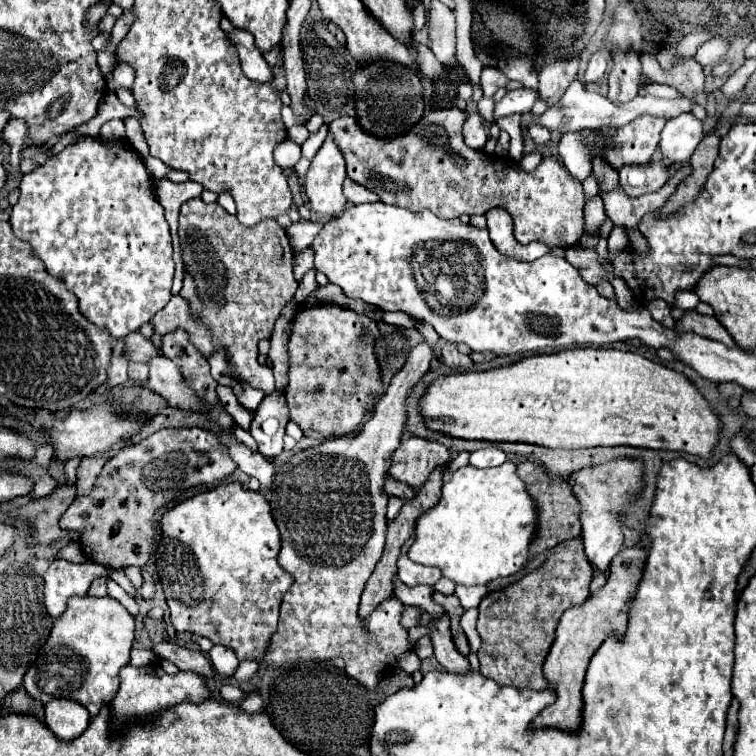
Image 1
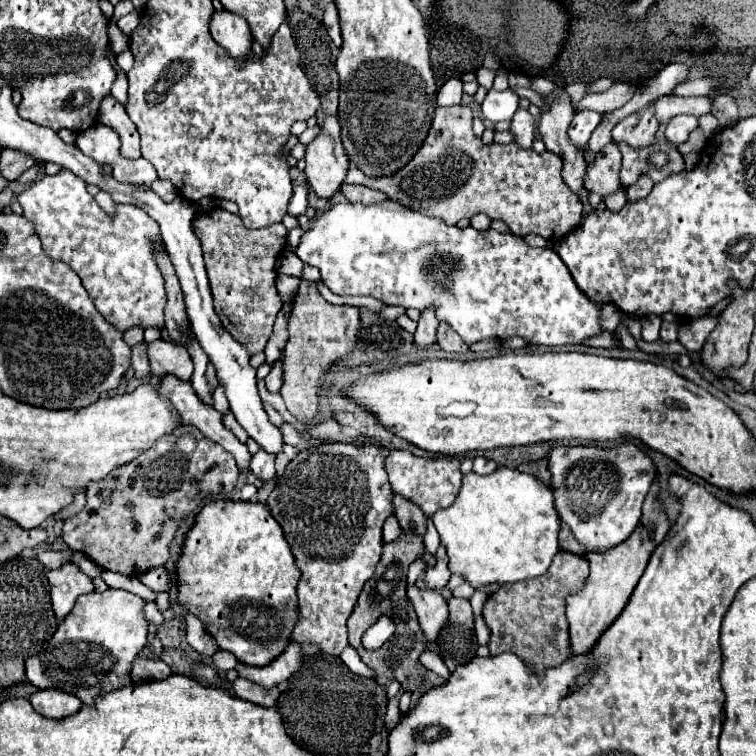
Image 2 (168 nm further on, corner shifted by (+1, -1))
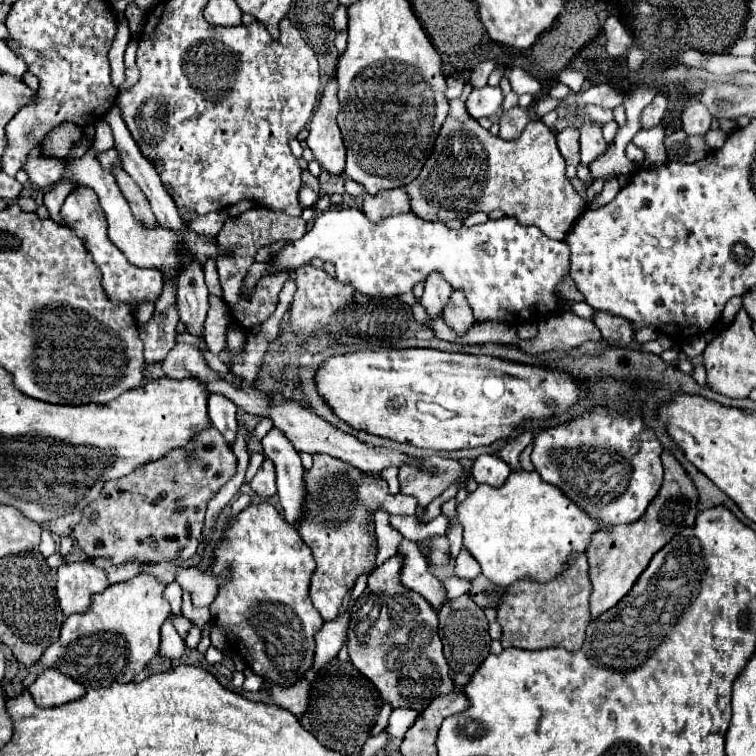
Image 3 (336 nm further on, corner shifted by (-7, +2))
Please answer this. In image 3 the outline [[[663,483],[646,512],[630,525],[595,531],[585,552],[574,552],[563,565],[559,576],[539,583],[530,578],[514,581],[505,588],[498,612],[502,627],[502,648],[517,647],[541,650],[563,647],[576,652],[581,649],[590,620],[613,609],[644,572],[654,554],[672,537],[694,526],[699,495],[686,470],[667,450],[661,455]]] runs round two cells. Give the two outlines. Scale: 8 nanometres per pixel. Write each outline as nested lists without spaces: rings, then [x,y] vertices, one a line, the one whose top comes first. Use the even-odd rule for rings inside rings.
[[[667,450],[663,451],[661,462],[664,468],[663,483],[644,515],[634,524],[601,529],[591,536],[590,544],[585,551],[590,566],[589,612],[591,620],[613,609],[630,593],[638,577],[650,564],[654,554],[664,548],[674,535],[694,526],[699,501],[696,486],[681,463]]]
[[[574,552],[563,565],[563,571],[559,576],[550,581],[539,583],[525,578],[507,586],[500,604],[495,608],[498,612],[498,623],[502,627],[499,640],[502,648],[541,650],[563,647],[568,651],[579,651],[591,620],[589,569],[585,552]]]

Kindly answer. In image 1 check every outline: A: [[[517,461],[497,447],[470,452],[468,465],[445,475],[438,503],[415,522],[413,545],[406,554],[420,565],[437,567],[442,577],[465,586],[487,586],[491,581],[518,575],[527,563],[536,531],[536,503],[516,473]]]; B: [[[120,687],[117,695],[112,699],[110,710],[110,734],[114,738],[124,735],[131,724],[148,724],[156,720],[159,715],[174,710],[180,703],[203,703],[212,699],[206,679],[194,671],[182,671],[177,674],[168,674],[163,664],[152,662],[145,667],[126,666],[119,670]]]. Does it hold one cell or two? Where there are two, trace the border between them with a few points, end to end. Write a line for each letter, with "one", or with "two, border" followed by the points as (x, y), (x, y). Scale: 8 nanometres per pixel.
A: two, border (510, 458), (498, 466), (479, 468), (468, 465)
B: one

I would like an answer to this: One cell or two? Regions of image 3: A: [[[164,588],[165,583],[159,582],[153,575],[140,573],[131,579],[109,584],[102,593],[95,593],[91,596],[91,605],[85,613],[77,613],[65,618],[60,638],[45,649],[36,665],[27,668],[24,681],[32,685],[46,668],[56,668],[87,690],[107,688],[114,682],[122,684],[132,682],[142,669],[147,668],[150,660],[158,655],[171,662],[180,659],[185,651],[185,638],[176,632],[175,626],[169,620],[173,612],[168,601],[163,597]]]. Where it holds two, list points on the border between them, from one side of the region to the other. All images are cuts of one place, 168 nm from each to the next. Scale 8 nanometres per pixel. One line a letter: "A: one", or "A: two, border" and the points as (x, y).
A: two, border (168, 620), (160, 626), (159, 654)

